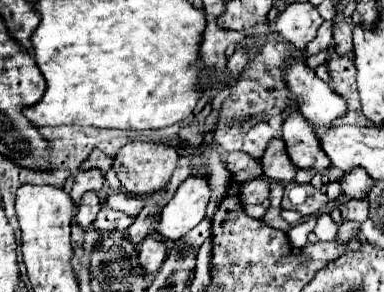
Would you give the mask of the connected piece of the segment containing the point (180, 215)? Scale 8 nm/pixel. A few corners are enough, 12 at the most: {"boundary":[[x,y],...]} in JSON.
{"boundary":[[191,175],[163,207],[157,233],[177,241],[205,217],[211,187]]}

